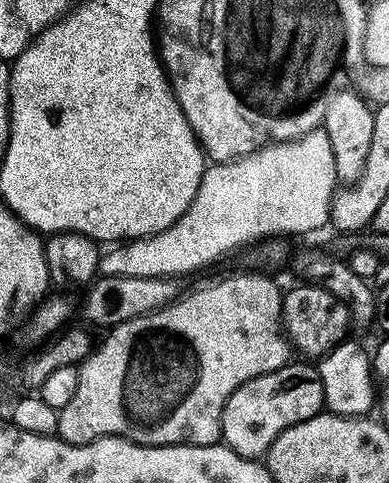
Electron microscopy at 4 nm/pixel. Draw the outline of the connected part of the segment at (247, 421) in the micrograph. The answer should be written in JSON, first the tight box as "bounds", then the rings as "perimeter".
{"bounds":[221,360,324,459],"perimeter":[[[306,360],[291,361],[276,372],[240,384],[240,388],[228,396],[222,409],[221,441],[240,456],[261,459],[280,432],[323,413],[324,400],[324,384],[317,365]]]}

